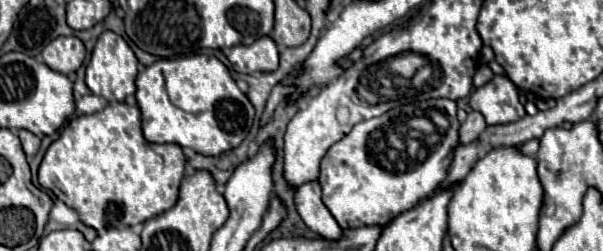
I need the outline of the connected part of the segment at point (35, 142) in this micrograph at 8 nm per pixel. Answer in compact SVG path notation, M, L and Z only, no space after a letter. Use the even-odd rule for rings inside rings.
M20 129L20 131L18 131L18 137L20 137L20 141L22 141L24 153L28 155L28 159L32 159L32 157L36 155L38 147L40 147L40 139L38 139L34 133L26 131L26 129Z

